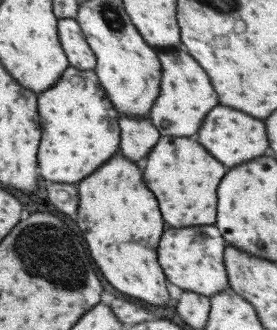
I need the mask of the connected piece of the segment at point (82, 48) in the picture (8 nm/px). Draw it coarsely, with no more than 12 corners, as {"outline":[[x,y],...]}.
{"outline":[[56,19],[68,66],[92,70],[95,55],[75,19]]}

